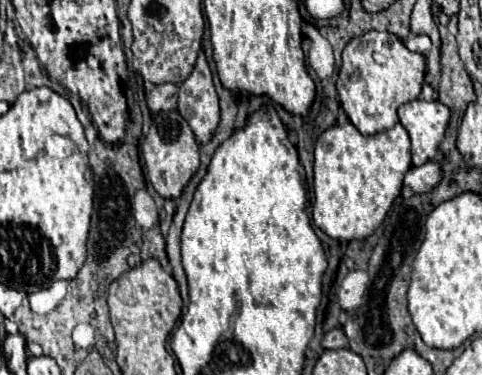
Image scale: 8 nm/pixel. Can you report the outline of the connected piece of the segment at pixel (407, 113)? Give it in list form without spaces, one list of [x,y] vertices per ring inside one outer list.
[[[414,99],[398,109],[398,117],[412,141],[412,163],[424,165],[436,155],[438,145],[444,139],[450,109],[440,101]]]

